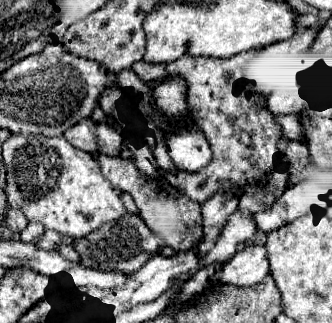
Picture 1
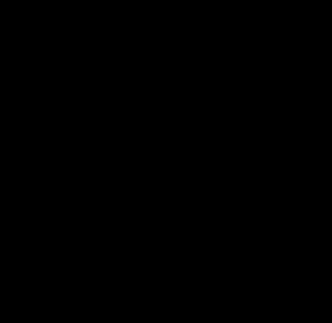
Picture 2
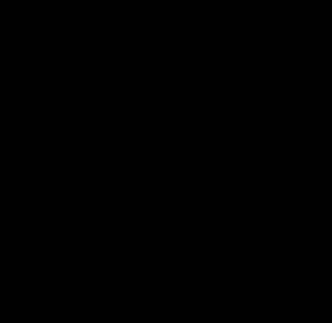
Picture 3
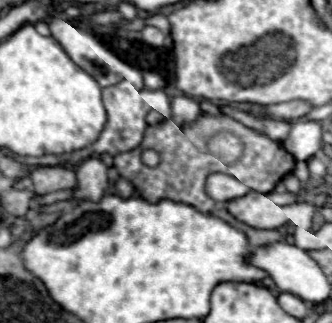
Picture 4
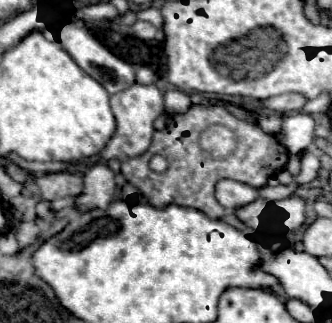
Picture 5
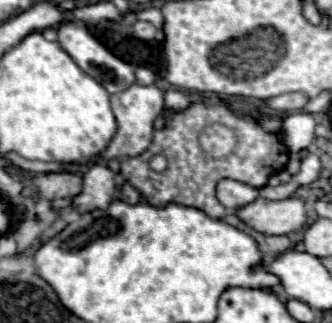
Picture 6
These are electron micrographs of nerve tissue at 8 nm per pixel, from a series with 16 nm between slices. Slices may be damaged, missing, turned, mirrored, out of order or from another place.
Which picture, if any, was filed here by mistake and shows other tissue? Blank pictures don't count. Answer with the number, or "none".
1

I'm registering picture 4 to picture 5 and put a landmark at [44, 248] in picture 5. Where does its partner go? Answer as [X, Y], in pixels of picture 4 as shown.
[36, 242]

